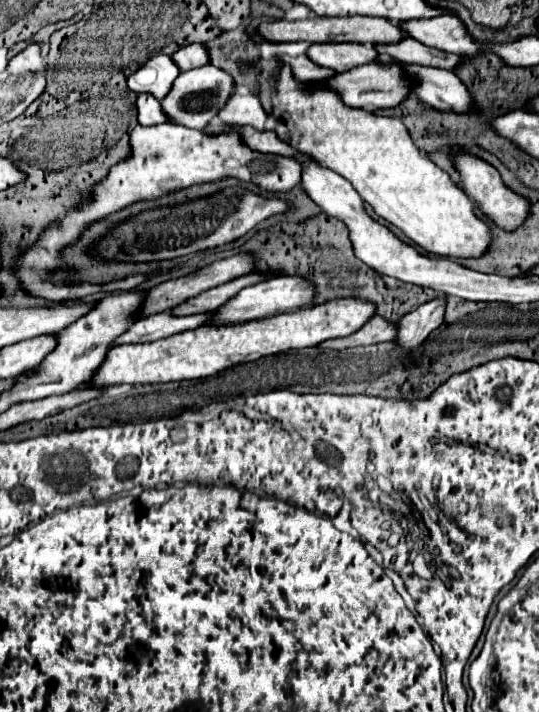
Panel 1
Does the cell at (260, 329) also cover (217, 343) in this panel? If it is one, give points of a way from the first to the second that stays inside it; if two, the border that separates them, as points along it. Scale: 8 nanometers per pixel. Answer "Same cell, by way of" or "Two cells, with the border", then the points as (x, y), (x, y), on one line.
Same cell, by way of (239, 348)

